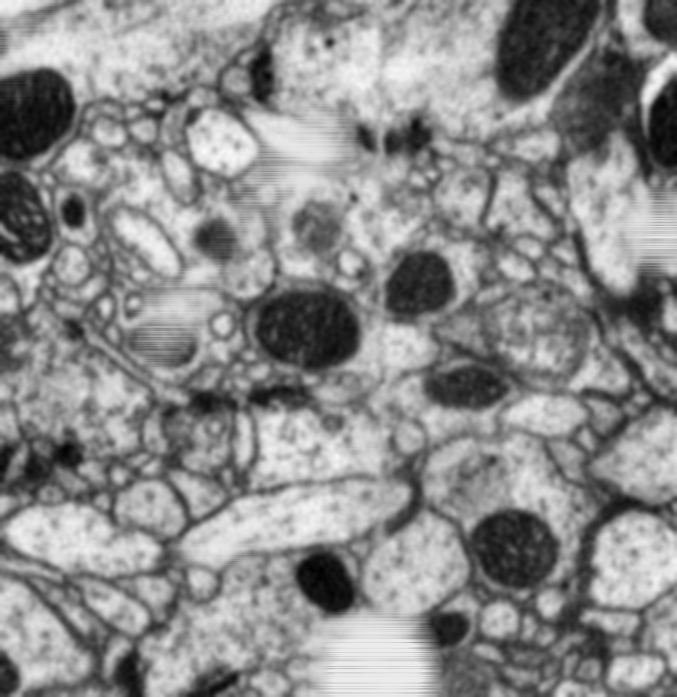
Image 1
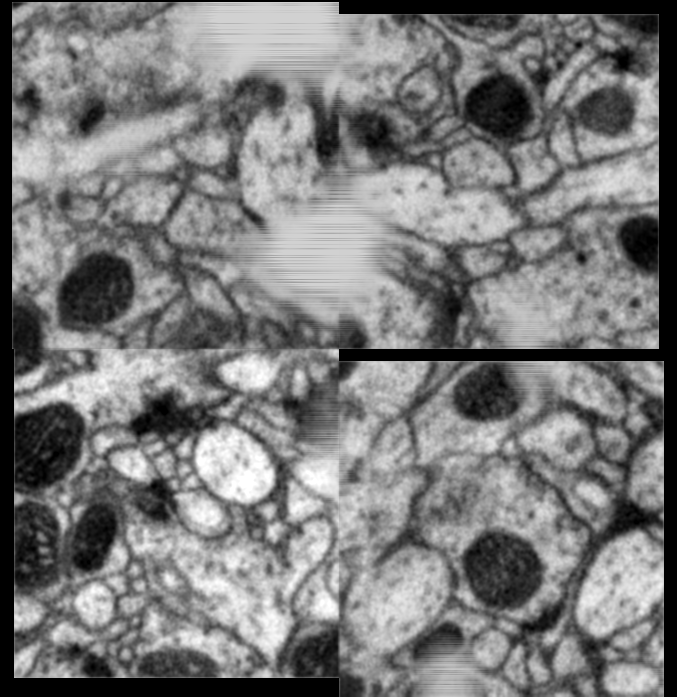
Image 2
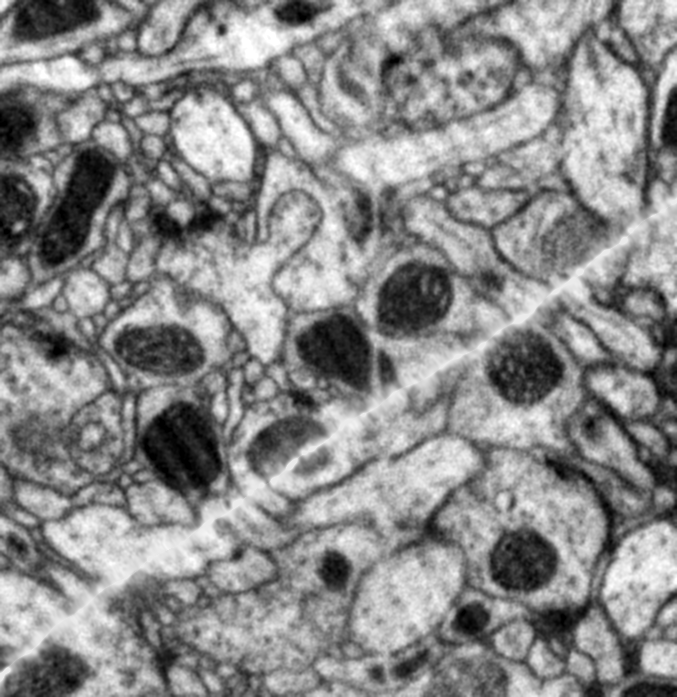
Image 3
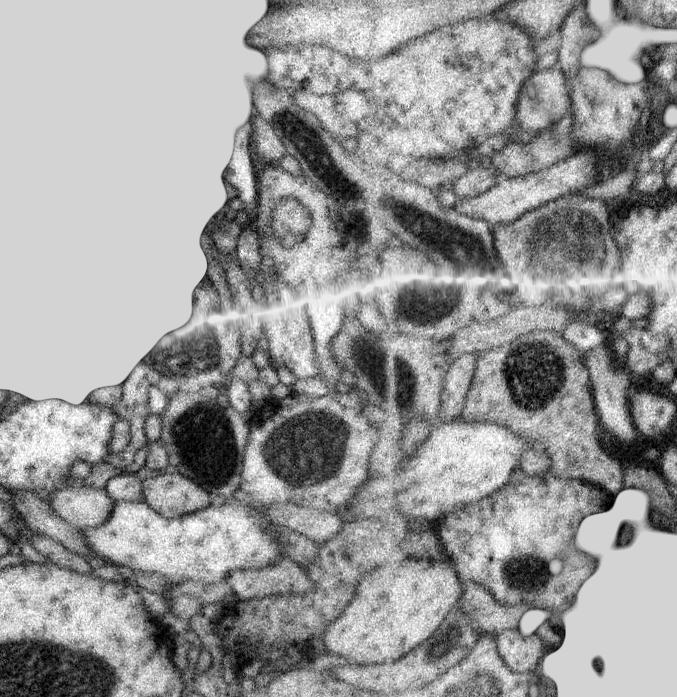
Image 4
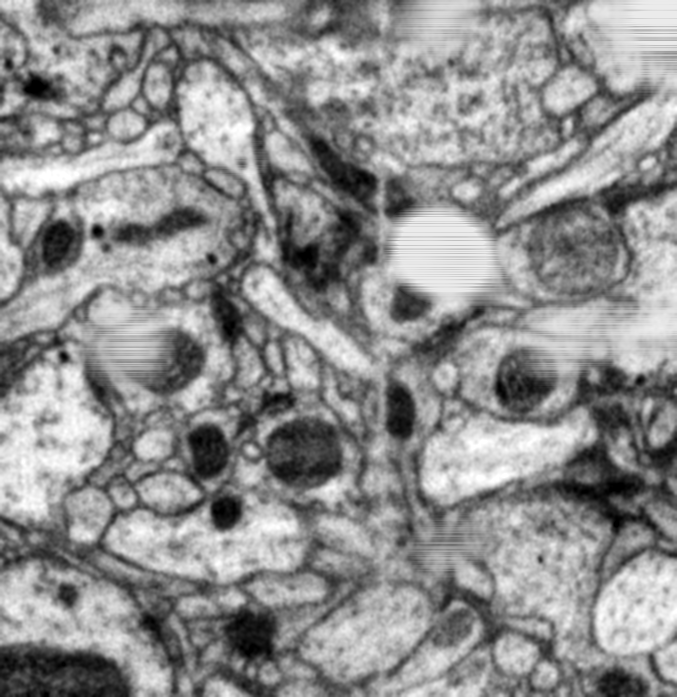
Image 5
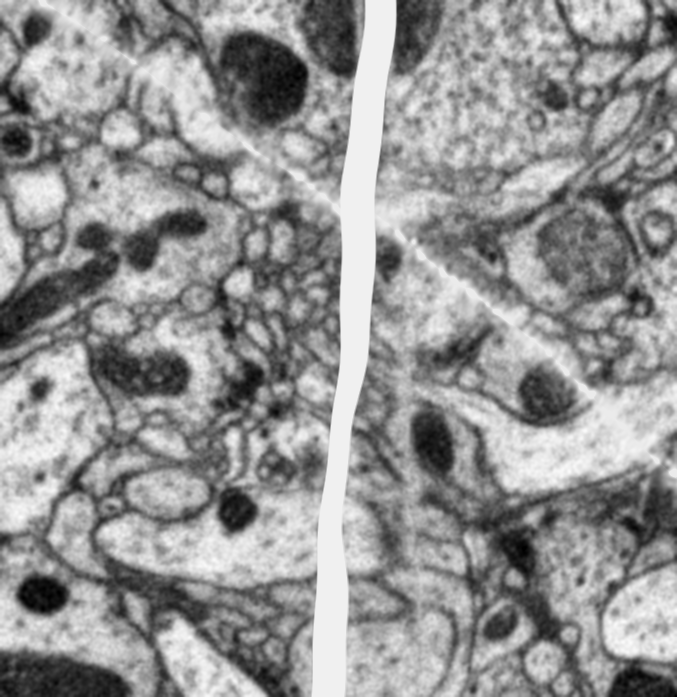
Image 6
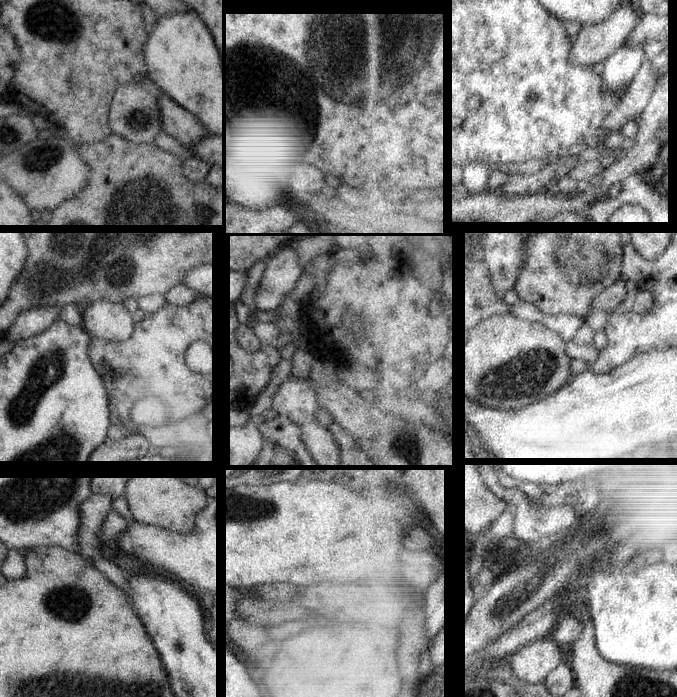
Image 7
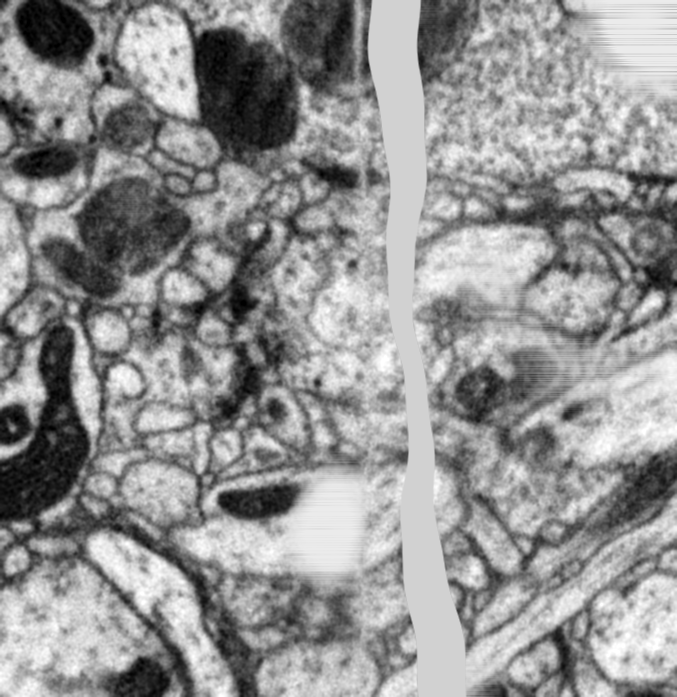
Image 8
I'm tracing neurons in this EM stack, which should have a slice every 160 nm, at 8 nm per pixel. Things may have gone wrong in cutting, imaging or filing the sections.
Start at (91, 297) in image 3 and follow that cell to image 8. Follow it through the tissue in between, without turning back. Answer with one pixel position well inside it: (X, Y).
(108, 333)

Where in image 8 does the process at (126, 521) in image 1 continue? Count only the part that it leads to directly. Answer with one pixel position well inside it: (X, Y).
(168, 495)

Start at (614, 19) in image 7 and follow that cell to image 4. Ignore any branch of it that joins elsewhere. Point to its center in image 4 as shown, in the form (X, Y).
(545, 100)

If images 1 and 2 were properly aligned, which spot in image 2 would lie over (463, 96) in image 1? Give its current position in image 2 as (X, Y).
(136, 98)

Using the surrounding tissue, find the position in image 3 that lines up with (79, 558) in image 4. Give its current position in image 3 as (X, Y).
(63, 564)

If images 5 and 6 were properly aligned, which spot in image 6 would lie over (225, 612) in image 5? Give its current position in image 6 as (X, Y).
(223, 616)

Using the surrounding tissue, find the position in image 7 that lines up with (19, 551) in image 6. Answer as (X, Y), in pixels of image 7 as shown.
(36, 561)

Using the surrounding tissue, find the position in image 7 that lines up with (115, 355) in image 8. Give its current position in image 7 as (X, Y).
(116, 350)

